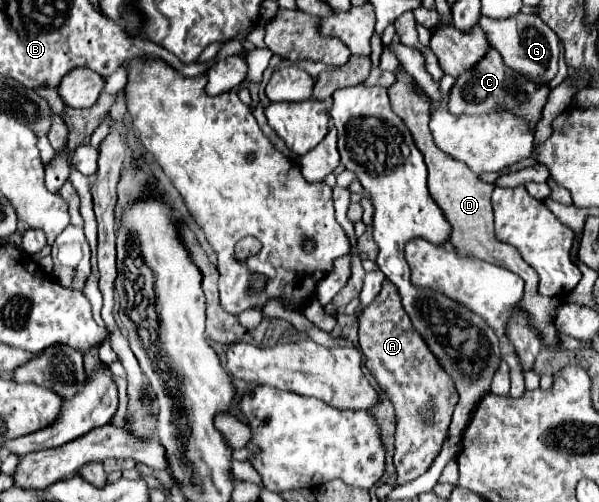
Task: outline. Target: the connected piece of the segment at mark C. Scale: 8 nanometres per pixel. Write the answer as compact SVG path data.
M489 47L485 57L473 65L473 69L461 73L455 79L455 85L449 91L447 111L453 115L479 115L479 113L493 113L493 109L517 109L523 117L531 121L531 125L537 125L541 119L541 111L549 97L549 85L547 83L535 83L525 79L521 73L509 69L499 51L495 47Z

